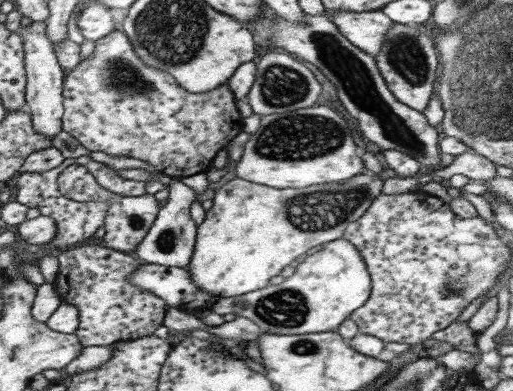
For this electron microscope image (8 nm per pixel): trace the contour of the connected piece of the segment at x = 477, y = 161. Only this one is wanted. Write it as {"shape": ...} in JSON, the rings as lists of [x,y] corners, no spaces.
{"shape":[[[471,150],[458,154],[454,160],[443,169],[438,169],[433,174],[449,179],[453,174],[462,174],[471,181],[484,182],[496,175],[495,164],[478,154],[472,154]]]}

